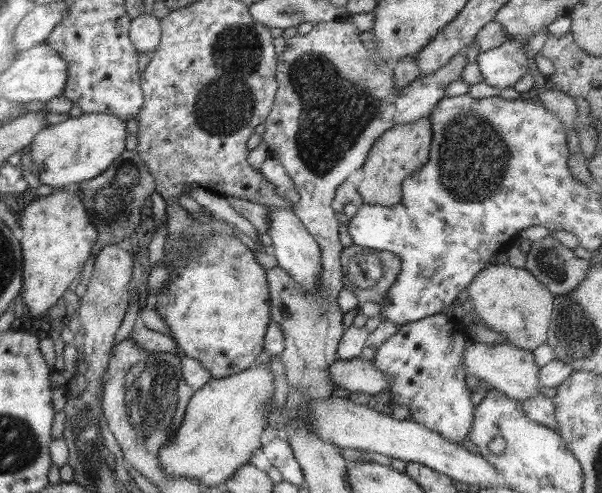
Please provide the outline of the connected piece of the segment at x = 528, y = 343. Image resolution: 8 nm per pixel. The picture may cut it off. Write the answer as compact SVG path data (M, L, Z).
M506 264L488 265L468 288L469 300L474 304L475 314L488 327L507 342L524 350L536 350L546 344L552 318L555 296L548 287L541 284L526 268L516 268Z

